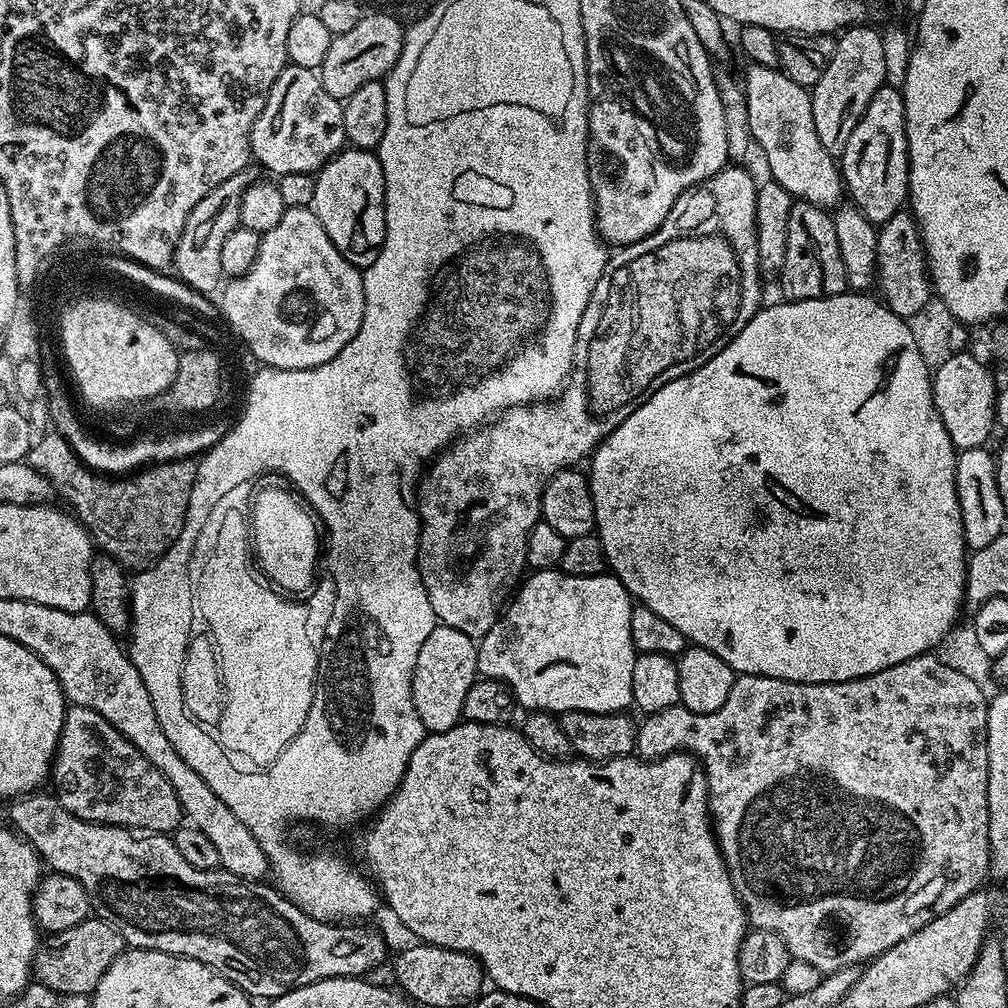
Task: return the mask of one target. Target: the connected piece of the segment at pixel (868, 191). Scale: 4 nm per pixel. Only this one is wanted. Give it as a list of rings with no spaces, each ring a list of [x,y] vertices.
[[[885,86],[870,98],[866,114],[862,114],[858,126],[854,126],[854,134],[850,134],[850,142],[846,142],[846,150],[838,158],[838,167],[851,203],[871,224],[885,224],[905,207],[908,200],[908,143],[901,89]]]

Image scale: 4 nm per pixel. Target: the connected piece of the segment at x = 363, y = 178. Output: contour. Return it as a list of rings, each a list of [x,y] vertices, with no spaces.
[[[345,147],[319,172],[315,173],[314,198],[310,205],[313,214],[322,222],[322,230],[330,234],[330,242],[358,269],[371,266],[384,245],[384,175],[379,155],[367,148]]]

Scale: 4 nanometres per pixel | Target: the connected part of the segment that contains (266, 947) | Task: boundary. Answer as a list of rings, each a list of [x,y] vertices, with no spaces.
[[[37,790],[34,792],[27,792],[24,796],[15,797],[11,801],[12,804],[8,808],[8,816],[7,819],[10,821],[11,827],[15,828],[17,832],[20,833],[21,836],[24,837],[25,840],[28,841],[29,844],[32,845],[33,848],[36,849],[36,852],[39,854],[41,861],[45,865],[49,864],[49,869],[52,872],[61,872],[64,876],[69,876],[70,878],[74,878],[76,881],[84,887],[86,890],[86,894],[88,895],[88,903],[90,905],[91,911],[95,913],[97,917],[103,918],[108,921],[108,923],[114,925],[118,929],[118,931],[122,934],[122,938],[124,939],[125,945],[134,947],[134,948],[149,948],[150,950],[158,950],[159,952],[165,952],[166,954],[174,954],[175,956],[181,956],[182,958],[194,958],[198,962],[202,962],[206,966],[210,966],[214,969],[218,974],[222,974],[222,978],[226,978],[230,982],[234,982],[238,987],[242,989],[245,994],[247,994],[250,998],[254,996],[261,996],[266,1000],[273,1000],[275,996],[281,996],[282,994],[286,994],[290,990],[294,990],[298,986],[310,986],[314,982],[318,982],[319,980],[325,980],[326,978],[330,978],[331,976],[358,976],[361,978],[367,977],[368,972],[372,972],[375,968],[380,968],[386,961],[389,959],[388,956],[388,944],[383,940],[382,937],[379,936],[376,932],[363,932],[360,928],[344,928],[348,926],[341,926],[336,922],[329,922],[327,920],[319,920],[318,918],[314,918],[308,913],[303,913],[301,911],[295,910],[292,908],[292,905],[286,904],[284,900],[280,900],[280,896],[274,896],[271,894],[271,889],[273,885],[268,882],[261,883],[259,888],[261,890],[260,894],[258,894],[253,888],[255,888],[249,881],[244,881],[242,878],[238,878],[234,874],[230,874],[229,872],[225,872],[223,868],[211,868],[210,870],[198,870],[198,866],[190,866],[190,862],[186,862],[186,858],[182,858],[182,854],[178,854],[178,846],[176,845],[175,839],[171,835],[168,834],[137,834],[133,829],[130,828],[115,828],[113,824],[91,824],[90,822],[86,822],[85,820],[79,820],[74,814],[70,814],[70,810],[66,810],[60,804],[60,801],[56,799],[55,795],[49,794],[48,796],[44,793],[44,790]]]

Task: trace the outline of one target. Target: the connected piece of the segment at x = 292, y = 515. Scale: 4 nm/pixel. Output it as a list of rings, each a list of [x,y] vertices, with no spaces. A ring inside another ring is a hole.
[[[267,485],[261,487],[255,518],[257,547],[260,548],[264,567],[276,578],[277,583],[283,584],[285,588],[304,588],[311,579],[315,555],[315,536],[312,533],[314,525],[304,516],[306,506],[301,499],[291,489],[284,488]]]

